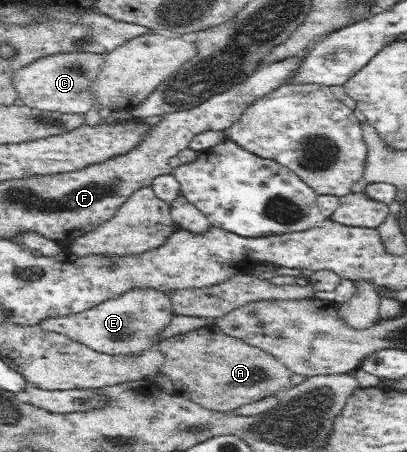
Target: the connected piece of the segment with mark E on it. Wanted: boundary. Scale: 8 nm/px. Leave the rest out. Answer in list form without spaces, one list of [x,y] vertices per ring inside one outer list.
[[[134,287],[86,311],[42,319],[39,326],[44,331],[64,334],[103,354],[134,355],[144,350],[156,350],[159,333],[174,316],[168,294],[154,287]]]

